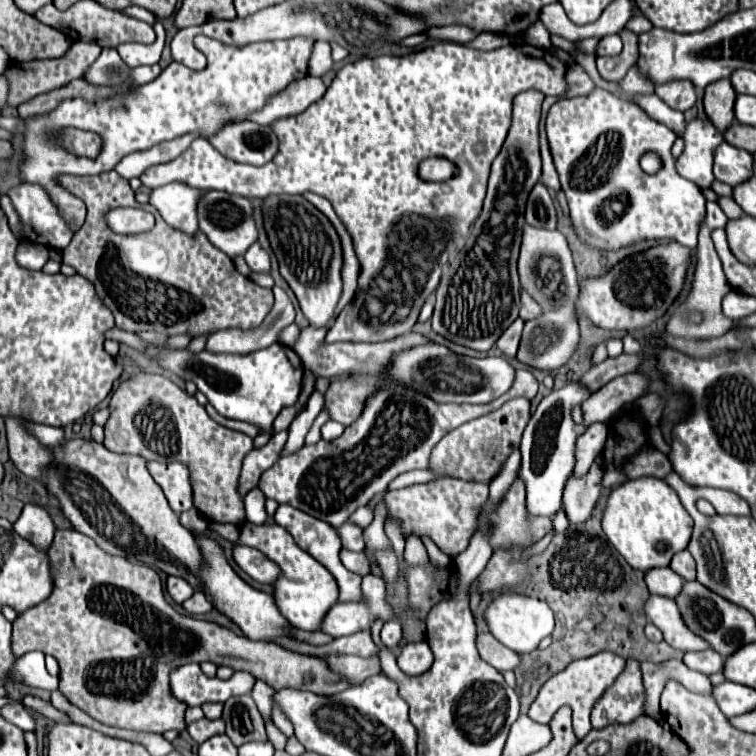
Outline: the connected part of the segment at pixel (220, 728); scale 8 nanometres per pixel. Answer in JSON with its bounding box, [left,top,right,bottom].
[187,719,225,743]

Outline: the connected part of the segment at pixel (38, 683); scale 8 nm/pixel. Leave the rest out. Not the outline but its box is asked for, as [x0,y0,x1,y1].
[13,651,57,689]

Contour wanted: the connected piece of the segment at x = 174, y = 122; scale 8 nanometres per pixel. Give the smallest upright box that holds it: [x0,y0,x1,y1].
[21,35,315,229]

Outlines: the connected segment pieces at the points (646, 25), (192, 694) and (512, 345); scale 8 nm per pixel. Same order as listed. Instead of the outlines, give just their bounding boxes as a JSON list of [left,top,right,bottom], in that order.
[[625,15,653,35],[171,663,255,707],[497,317,525,357]]

